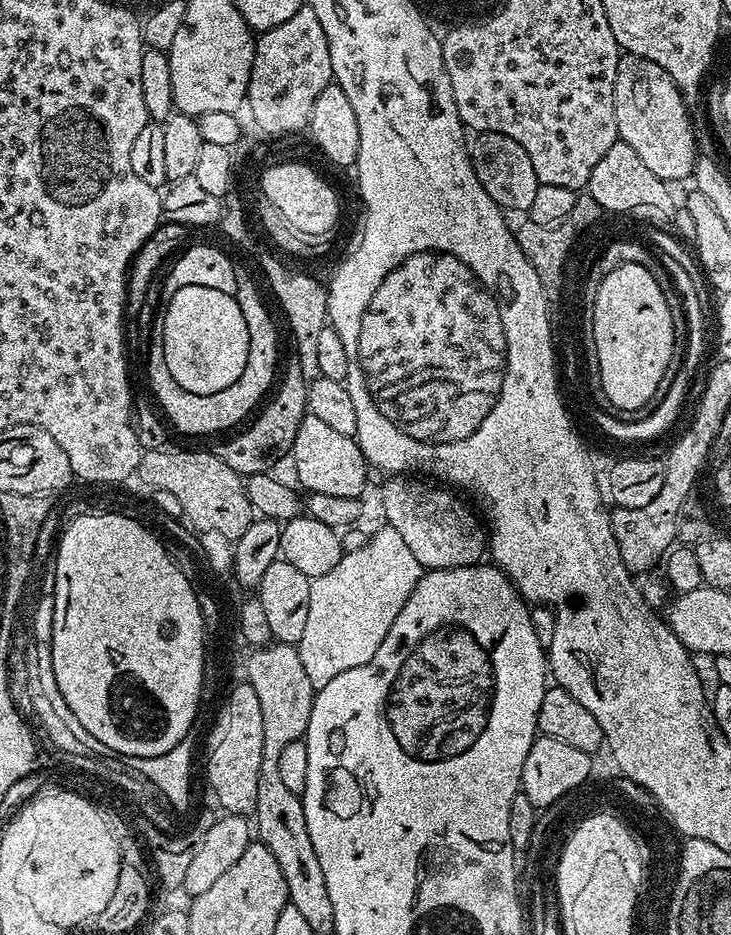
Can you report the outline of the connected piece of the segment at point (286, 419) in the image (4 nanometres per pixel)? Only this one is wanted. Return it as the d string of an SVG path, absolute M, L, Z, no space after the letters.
M289 355L282 368L282 379L279 382L278 399L275 403L270 400L263 405L263 409L268 412L268 416L260 412L264 420L256 416L251 421L248 432L237 431L229 444L224 444L218 448L218 455L230 470L234 470L239 476L245 478L256 475L259 472L267 473L272 470L280 459L287 457L294 446L294 438L298 434L298 426L304 420L308 410L308 385L302 374L300 359L296 355Z

